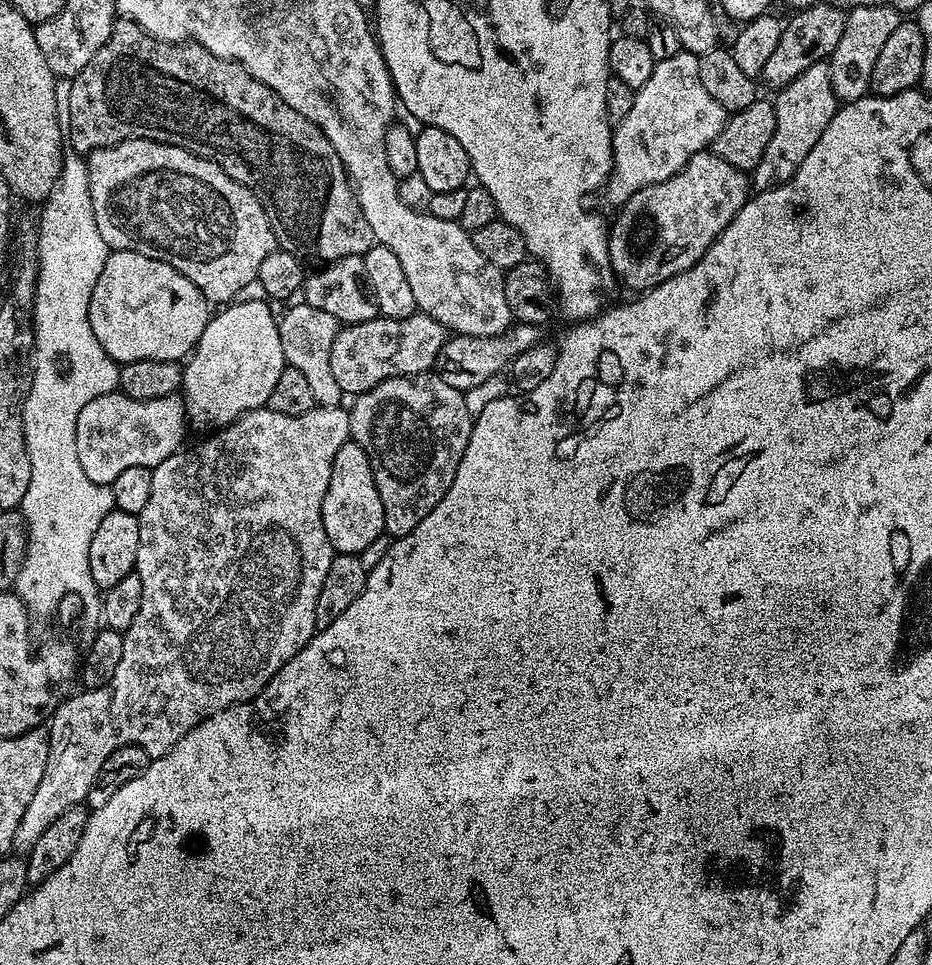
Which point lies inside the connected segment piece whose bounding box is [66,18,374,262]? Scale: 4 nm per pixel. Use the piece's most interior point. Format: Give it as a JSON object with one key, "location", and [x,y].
{"location":[136,88]}

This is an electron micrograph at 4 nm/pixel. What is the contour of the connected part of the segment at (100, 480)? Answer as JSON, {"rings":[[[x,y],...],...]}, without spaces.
{"rings":[[[119,390],[107,392],[94,398],[94,402],[86,402],[78,414],[78,460],[90,482],[111,486],[122,470],[130,470],[130,466],[157,468],[163,460],[181,451],[187,428],[190,421],[179,395],[139,400]]]}

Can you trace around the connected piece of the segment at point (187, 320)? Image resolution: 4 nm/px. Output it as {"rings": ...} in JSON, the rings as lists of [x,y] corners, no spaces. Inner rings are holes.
{"rings":[[[112,250],[98,282],[94,282],[88,317],[94,338],[119,365],[143,360],[180,362],[202,338],[210,319],[210,305],[198,286],[174,266],[146,254]]]}

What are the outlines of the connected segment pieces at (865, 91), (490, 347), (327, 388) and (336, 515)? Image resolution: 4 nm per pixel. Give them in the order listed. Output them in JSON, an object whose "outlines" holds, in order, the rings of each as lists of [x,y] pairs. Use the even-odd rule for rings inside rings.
{"outlines":[[[[882,2],[876,4],[860,4],[853,12],[847,13],[848,21],[842,30],[842,39],[838,46],[834,46],[831,56],[826,63],[830,74],[830,86],[834,90],[837,101],[847,102],[861,100],[869,95],[872,75],[874,74],[874,62],[878,62],[878,53],[890,38],[894,26],[901,22],[901,13],[894,8],[888,8]]],[[[513,323],[501,336],[461,336],[452,334],[445,339],[442,350],[438,350],[435,375],[460,392],[479,386],[492,375],[503,373],[518,354],[533,348],[541,341],[541,329],[533,324]]],[[[293,303],[293,308],[278,320],[284,359],[287,367],[302,370],[306,383],[314,393],[317,406],[335,408],[341,403],[342,393],[338,382],[334,382],[334,374],[330,371],[330,346],[334,346],[334,338],[342,325],[334,318],[334,314],[326,314],[326,310],[314,310],[314,306],[309,304],[296,303]]],[[[349,442],[334,454],[334,466],[330,470],[330,486],[322,502],[322,526],[326,526],[326,538],[340,554],[359,554],[384,532],[382,498],[374,486],[374,474],[366,458],[366,450]]]]}

